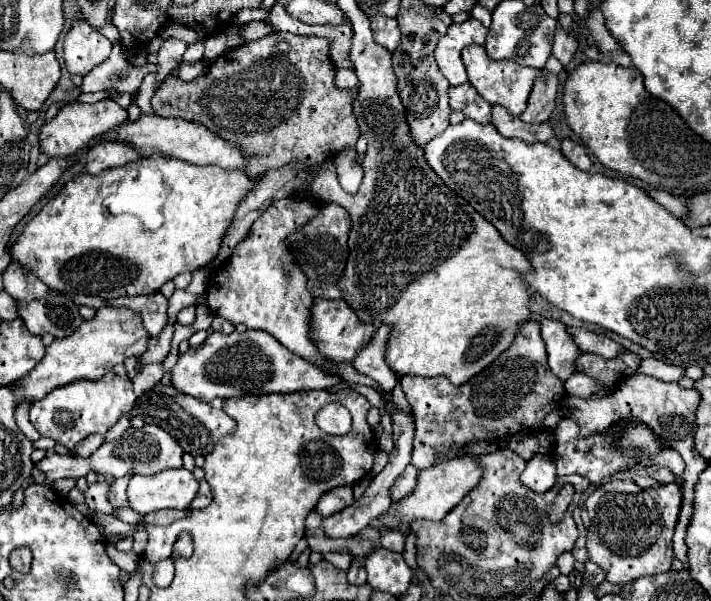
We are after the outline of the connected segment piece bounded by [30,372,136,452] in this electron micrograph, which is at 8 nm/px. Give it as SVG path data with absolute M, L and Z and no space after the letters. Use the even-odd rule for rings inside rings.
M108 372L104 378L96 382L74 382L72 386L62 386L46 394L42 400L32 402L30 406L30 422L40 432L40 436L52 438L58 444L66 446L70 452L90 434L100 432L106 434L124 412L130 412L134 406L134 392L128 376L118 376Z

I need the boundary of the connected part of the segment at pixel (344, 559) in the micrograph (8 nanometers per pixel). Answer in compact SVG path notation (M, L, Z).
M328 552L328 554L324 554L324 560L328 560L328 562L332 562L336 568L340 568L340 570L348 570L348 566L350 566L350 554L340 554L340 552Z

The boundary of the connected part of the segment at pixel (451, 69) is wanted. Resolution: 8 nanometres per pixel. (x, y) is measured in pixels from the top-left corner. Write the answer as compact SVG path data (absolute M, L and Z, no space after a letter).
M474 18L462 24L448 26L448 32L440 38L436 46L436 62L440 72L448 78L450 86L460 86L468 82L464 64L460 60L460 50L468 44L484 44L486 34L488 34L488 28Z

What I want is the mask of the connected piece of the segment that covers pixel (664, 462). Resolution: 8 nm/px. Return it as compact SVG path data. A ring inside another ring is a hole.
M670 448L662 450L660 454L647 458L642 462L644 467L658 465L670 469L674 475L680 476L685 469L685 463L680 454Z

